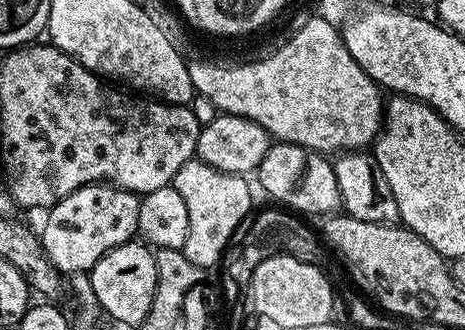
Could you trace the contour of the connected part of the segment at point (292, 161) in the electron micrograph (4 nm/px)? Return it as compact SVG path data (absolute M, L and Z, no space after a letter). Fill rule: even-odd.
M291 142L271 143L264 160L256 171L256 179L261 188L283 207L298 214L318 214L328 216L341 207L339 188L331 161L319 151L294 145Z

